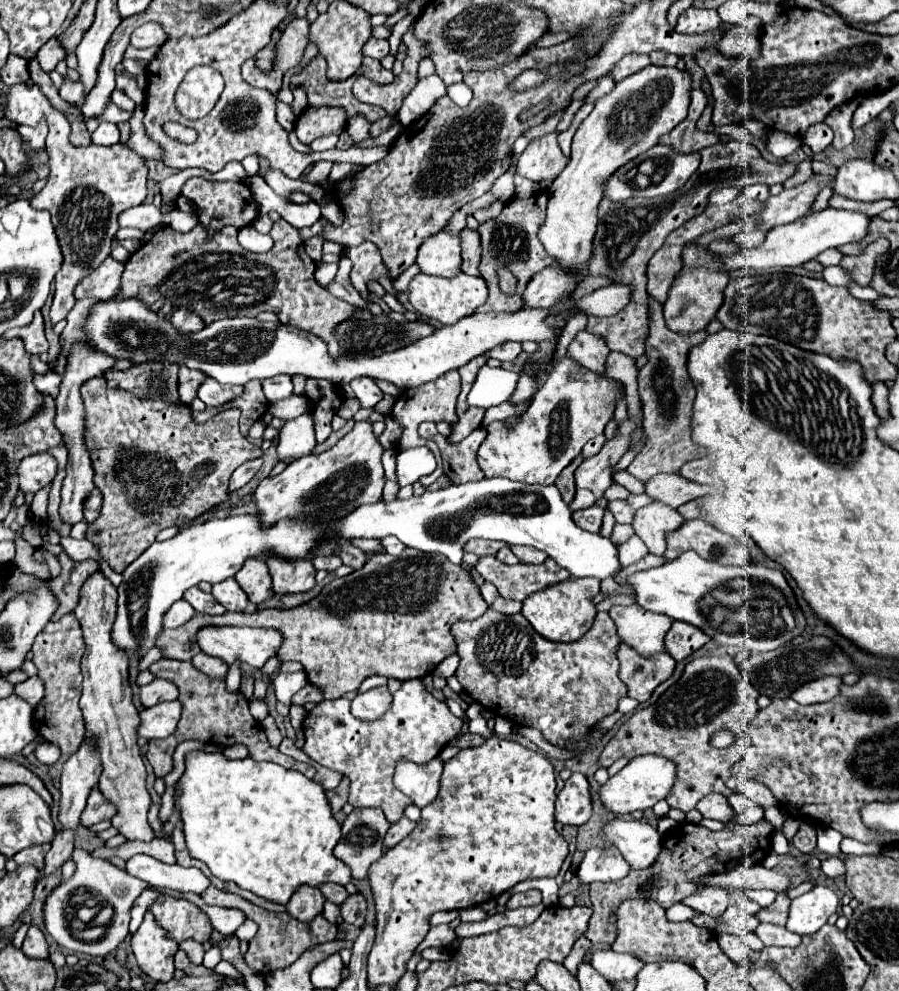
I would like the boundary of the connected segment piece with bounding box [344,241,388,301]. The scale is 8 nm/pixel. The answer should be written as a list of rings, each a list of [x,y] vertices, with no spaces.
[[[364,241],[358,247],[346,247],[344,255],[354,263],[352,273],[350,273],[352,285],[362,293],[362,297],[366,301],[370,301],[368,299],[368,287],[366,287],[366,283],[370,279],[378,279],[382,275],[388,277],[388,269],[384,267],[384,263],[380,259],[378,247],[374,243],[370,243],[370,241]]]

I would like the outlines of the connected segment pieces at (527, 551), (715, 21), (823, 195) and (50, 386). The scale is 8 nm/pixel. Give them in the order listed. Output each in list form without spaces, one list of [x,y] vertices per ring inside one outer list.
[[[514,545],[512,553],[522,561],[522,563],[544,563],[548,557],[546,553],[538,551],[538,549],[530,549],[530,547],[522,547],[522,545]]]
[[[690,7],[678,17],[674,31],[684,33],[684,35],[702,35],[708,31],[716,31],[720,25],[722,25],[722,19],[718,17],[714,9]]]
[[[825,187],[821,190],[817,196],[815,202],[813,203],[810,211],[807,214],[814,213],[817,211],[824,210],[829,207],[829,200],[833,196],[834,192],[832,188]]]
[[[50,371],[48,375],[34,375],[34,385],[40,393],[44,395],[50,395],[56,399],[58,395],[58,389],[60,389],[60,383],[62,383],[62,377],[58,377],[54,371]]]

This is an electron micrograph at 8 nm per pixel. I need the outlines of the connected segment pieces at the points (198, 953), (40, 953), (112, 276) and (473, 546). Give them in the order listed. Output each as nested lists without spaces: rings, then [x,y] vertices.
[[[184,941],[184,943],[180,943],[180,947],[186,951],[186,955],[188,955],[188,959],[192,963],[202,963],[202,957],[204,957],[202,943],[198,943],[198,941]]]
[[[30,925],[28,935],[26,935],[26,939],[24,939],[24,945],[22,945],[22,953],[24,953],[26,957],[30,957],[30,959],[46,959],[46,957],[50,955],[50,953],[48,953],[46,937],[44,937],[44,933],[42,933],[38,927]]]
[[[108,257],[92,275],[88,275],[74,291],[76,299],[96,297],[96,299],[112,299],[118,295],[118,285],[122,277],[124,265],[116,259]]]
[[[478,539],[478,541],[468,541],[464,545],[464,551],[486,557],[486,555],[496,555],[498,549],[502,549],[504,545],[506,543],[502,543],[502,541],[482,541],[482,539]]]

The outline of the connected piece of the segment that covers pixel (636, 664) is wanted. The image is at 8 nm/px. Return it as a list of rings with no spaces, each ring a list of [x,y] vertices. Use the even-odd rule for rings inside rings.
[[[624,641],[618,649],[618,661],[620,679],[628,687],[628,697],[640,703],[650,699],[652,691],[672,675],[676,665],[676,661],[668,653],[642,657],[640,653],[634,653],[634,649],[630,649],[630,645],[626,645]]]

